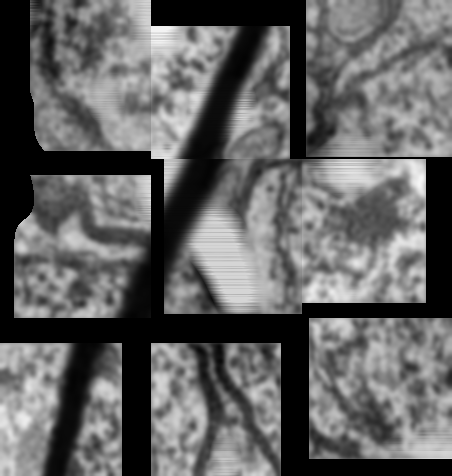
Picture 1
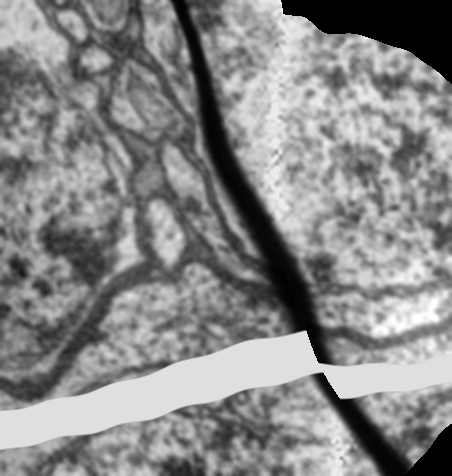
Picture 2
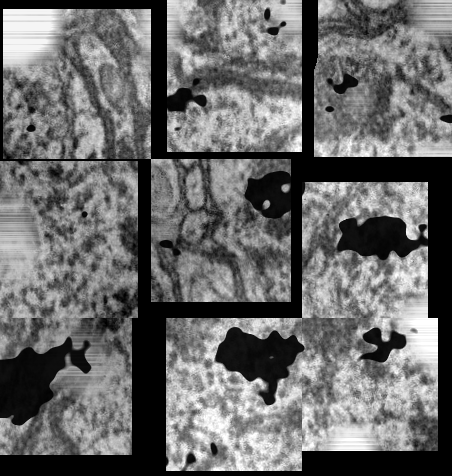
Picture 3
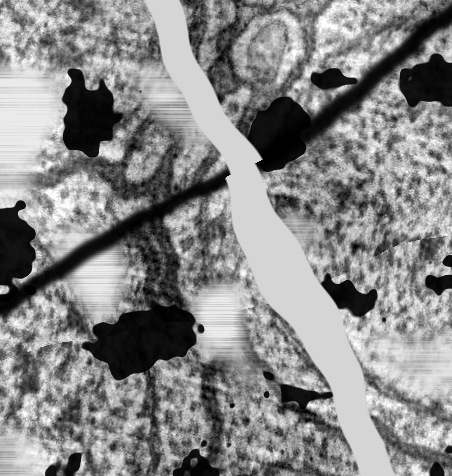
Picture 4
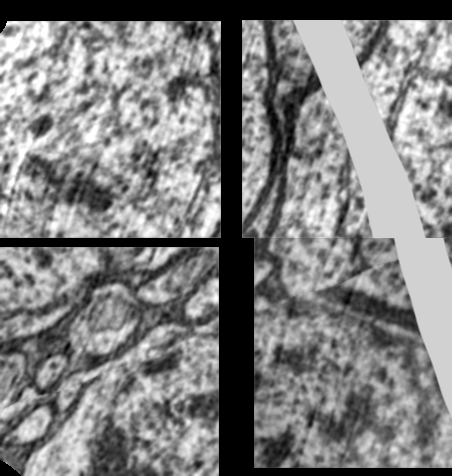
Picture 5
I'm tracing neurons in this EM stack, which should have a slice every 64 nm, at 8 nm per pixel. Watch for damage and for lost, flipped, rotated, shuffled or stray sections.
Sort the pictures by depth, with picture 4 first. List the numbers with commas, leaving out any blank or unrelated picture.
4, 2, 3, 5, 1

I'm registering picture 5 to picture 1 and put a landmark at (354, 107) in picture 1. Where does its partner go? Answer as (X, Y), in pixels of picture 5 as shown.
(62, 293)

